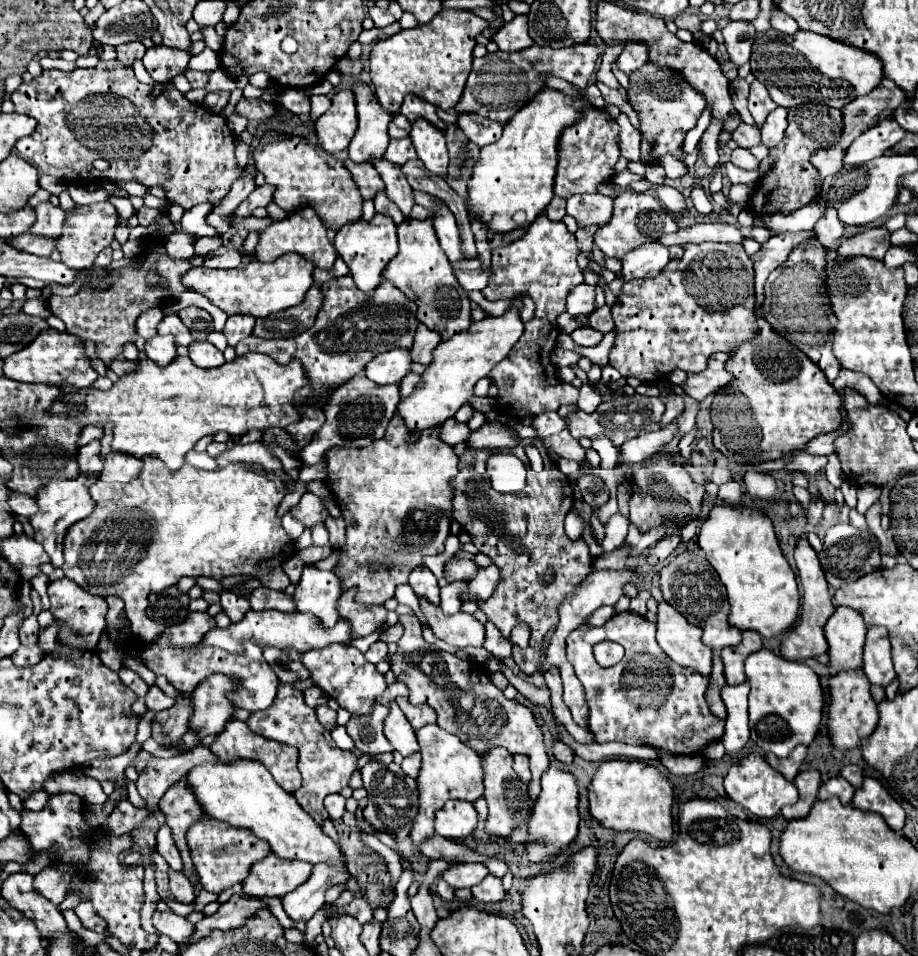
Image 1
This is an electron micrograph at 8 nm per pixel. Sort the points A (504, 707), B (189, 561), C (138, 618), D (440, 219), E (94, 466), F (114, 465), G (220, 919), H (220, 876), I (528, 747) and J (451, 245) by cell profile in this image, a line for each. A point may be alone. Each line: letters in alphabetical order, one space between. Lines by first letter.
A I
B C
D J
E
F
G
H

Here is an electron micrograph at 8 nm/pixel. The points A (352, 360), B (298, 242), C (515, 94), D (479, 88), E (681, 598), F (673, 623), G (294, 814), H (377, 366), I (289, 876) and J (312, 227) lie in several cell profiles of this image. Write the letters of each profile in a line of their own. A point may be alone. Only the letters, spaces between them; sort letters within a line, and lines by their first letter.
A
B J
C D
E
F
G
H
I

